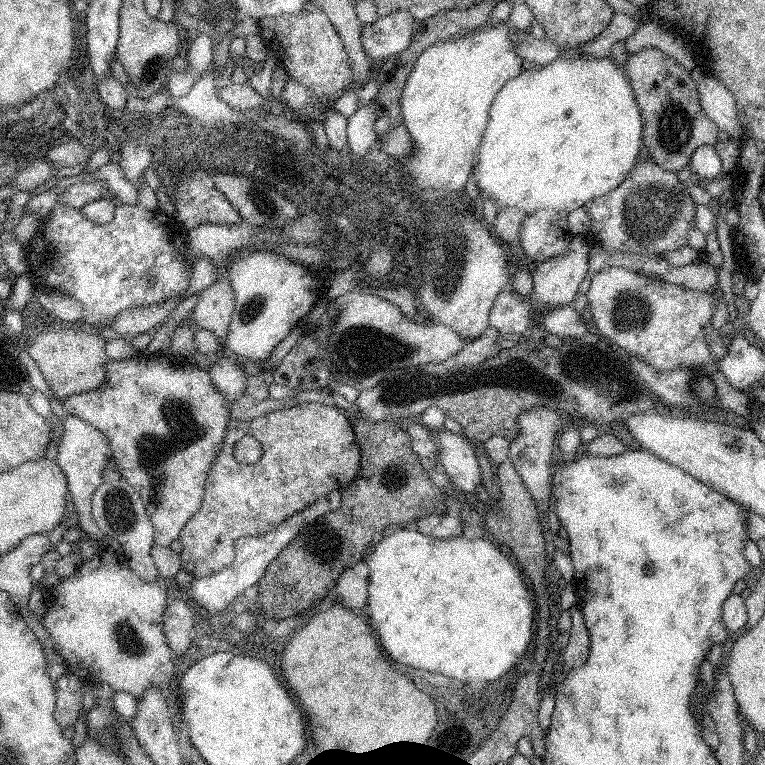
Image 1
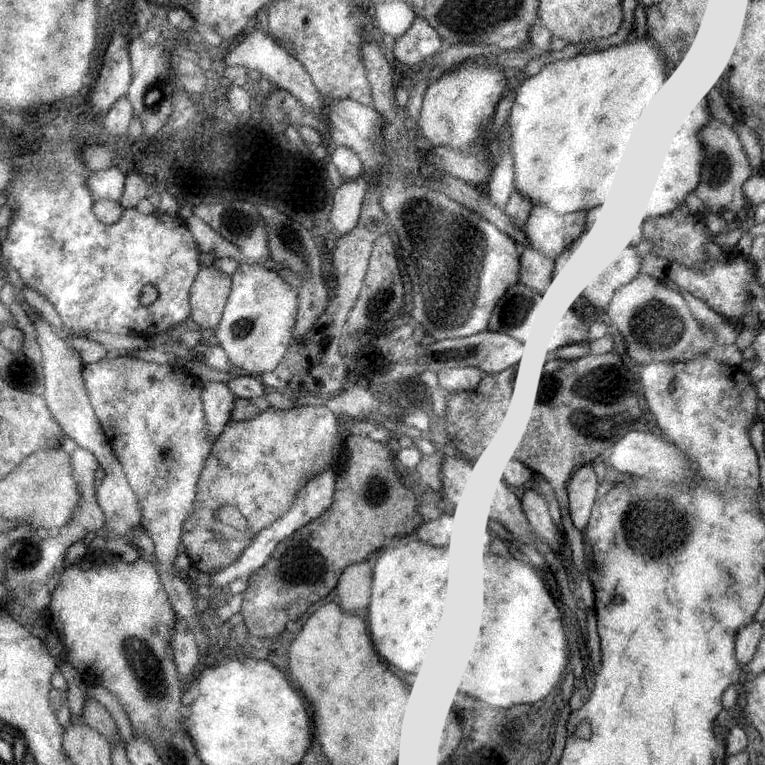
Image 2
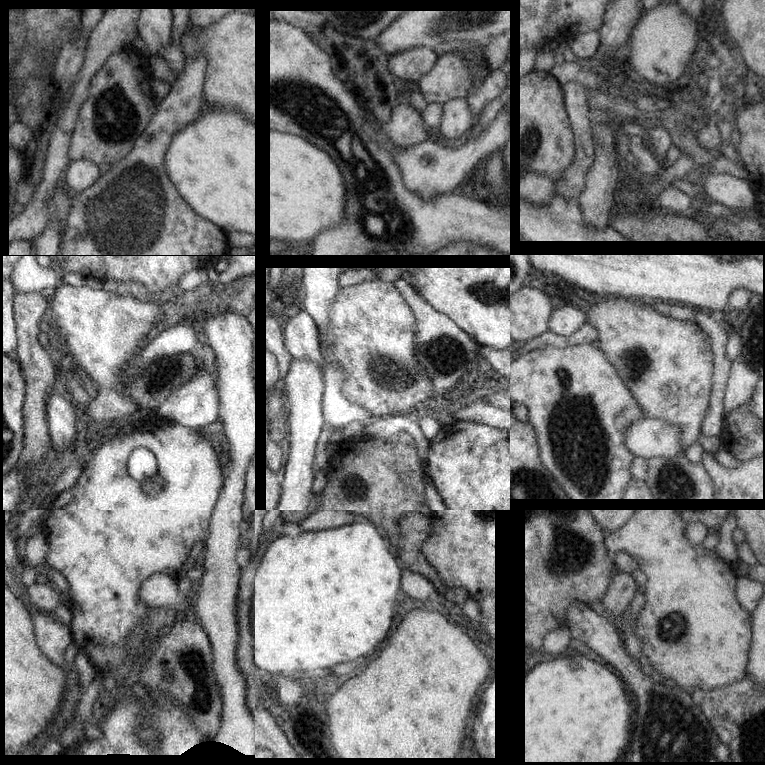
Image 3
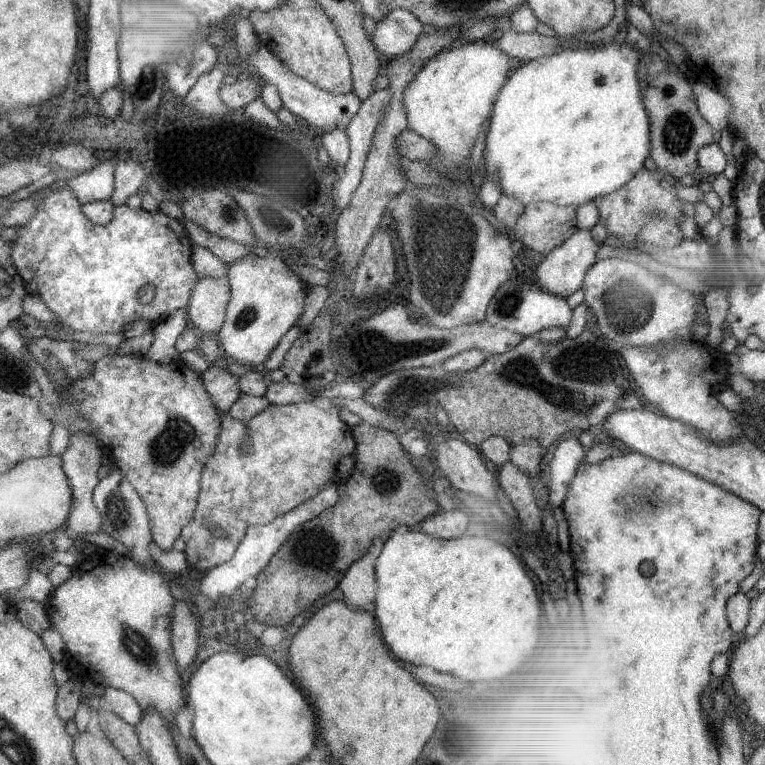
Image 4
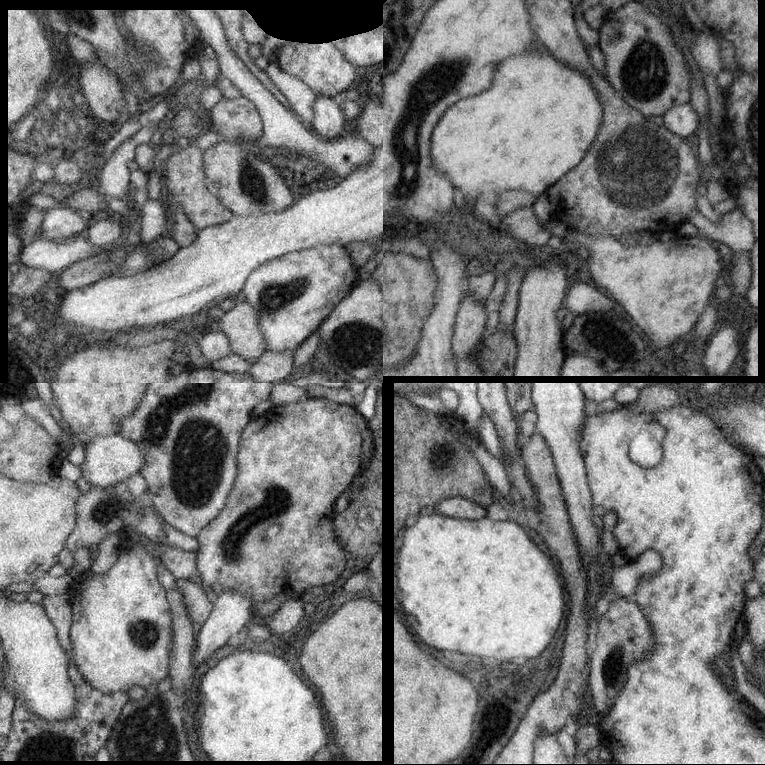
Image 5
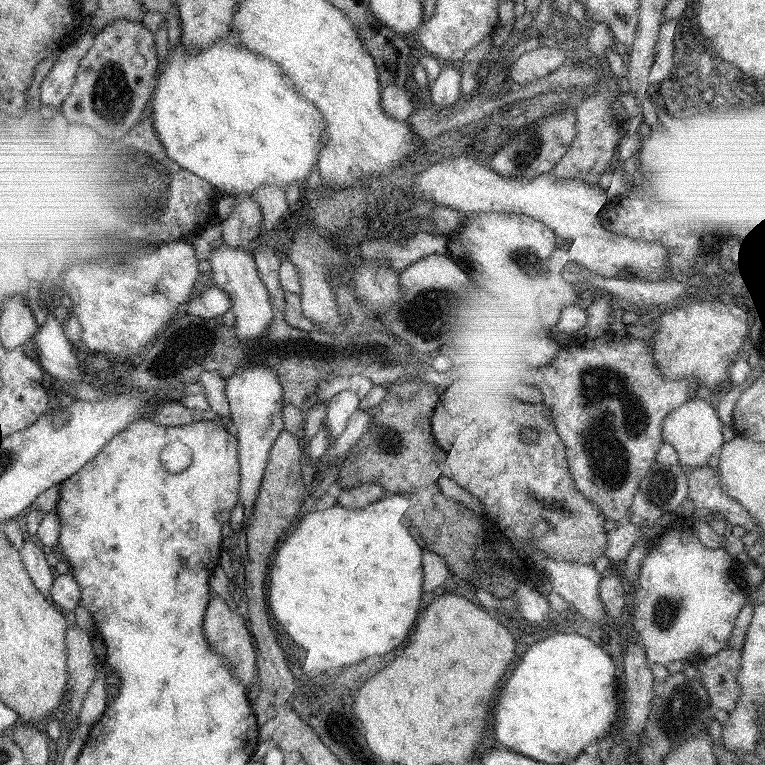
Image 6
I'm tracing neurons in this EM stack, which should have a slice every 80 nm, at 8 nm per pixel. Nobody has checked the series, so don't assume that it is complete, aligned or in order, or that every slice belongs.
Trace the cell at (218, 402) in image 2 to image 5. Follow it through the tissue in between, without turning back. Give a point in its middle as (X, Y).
(270, 366)

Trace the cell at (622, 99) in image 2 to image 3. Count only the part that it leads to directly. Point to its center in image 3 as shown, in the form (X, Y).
(247, 179)

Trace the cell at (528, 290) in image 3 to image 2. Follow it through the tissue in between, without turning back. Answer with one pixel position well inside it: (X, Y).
(211, 288)

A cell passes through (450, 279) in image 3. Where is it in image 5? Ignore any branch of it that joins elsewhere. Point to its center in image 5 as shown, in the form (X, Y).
(293, 293)

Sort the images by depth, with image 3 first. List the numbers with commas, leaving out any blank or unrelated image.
3, 5, 6, 1, 4, 2

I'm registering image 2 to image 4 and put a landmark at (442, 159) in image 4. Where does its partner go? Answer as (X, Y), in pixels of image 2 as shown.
(451, 170)

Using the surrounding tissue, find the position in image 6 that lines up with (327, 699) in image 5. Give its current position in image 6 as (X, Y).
(497, 693)

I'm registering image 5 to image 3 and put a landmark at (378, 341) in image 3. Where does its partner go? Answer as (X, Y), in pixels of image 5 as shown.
(395, 307)

